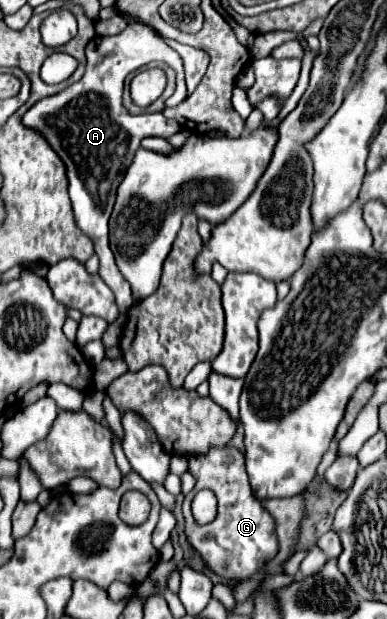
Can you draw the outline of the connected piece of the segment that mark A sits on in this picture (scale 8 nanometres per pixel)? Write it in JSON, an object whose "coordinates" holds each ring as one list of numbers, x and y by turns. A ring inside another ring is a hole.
{"coordinates":[[130,23,124,33,112,37,96,35,86,45,86,71,82,79,60,91,58,95,38,101,24,115,24,125,40,131,66,165,74,221,82,229,82,233,92,239,94,253,100,259,98,275,114,291,120,313,127,313,134,301,130,284,118,271,114,255,108,247,108,219,114,207,116,189,124,179,124,173,132,163,134,153,140,149,140,141,144,137,168,137,180,131,180,125,174,119,166,119,164,115,130,115,122,105,122,89,126,75,150,61,164,61,176,71,176,89,174,95,166,101,184,101,186,83,180,55,164,41,160,41,152,33,152,29]]}

